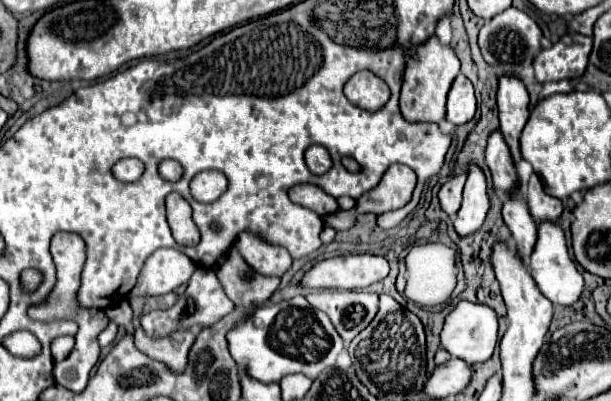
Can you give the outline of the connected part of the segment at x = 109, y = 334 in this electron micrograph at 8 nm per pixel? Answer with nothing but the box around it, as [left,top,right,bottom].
[99,320,117,346]

